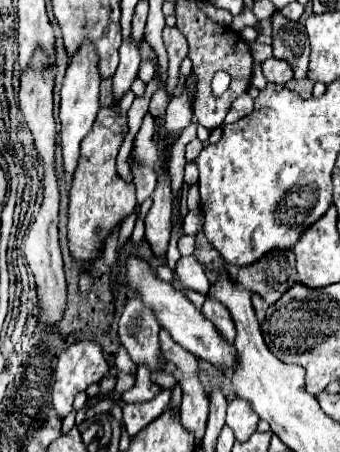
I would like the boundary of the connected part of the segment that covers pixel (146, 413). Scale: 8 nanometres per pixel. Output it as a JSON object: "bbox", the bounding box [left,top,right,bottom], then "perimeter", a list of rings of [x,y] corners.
{"bbox":[123,390,171,436],"perimeter":[[[163,390],[159,396],[155,396],[149,402],[125,404],[123,418],[125,418],[125,426],[127,426],[129,436],[135,436],[139,430],[143,430],[153,420],[157,420],[161,416],[161,412],[165,412],[165,408],[169,406],[169,398],[171,398],[171,392]]]}

